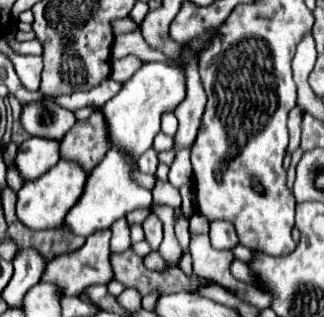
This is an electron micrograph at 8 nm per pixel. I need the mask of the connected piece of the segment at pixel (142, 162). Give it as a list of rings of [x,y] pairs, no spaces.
[[[155,149],[145,151],[145,153],[137,159],[137,167],[139,167],[139,171],[143,171],[143,173],[155,175],[155,169],[157,169],[157,153],[155,153]]]

